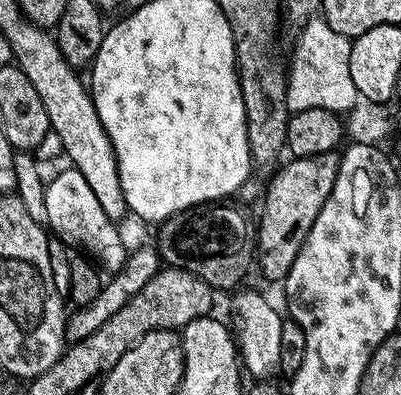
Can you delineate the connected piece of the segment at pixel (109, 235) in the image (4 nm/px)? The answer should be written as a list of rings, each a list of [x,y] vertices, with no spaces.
[[[66,166],[63,172],[49,177],[45,190],[46,224],[55,237],[58,235],[64,243],[71,244],[74,250],[81,249],[83,253],[89,254],[103,269],[117,270],[126,263],[128,247],[126,248],[121,234],[118,233],[119,225],[110,220],[108,214],[104,214],[96,194],[92,194],[88,182],[84,182],[84,174],[80,174],[72,166]]]

